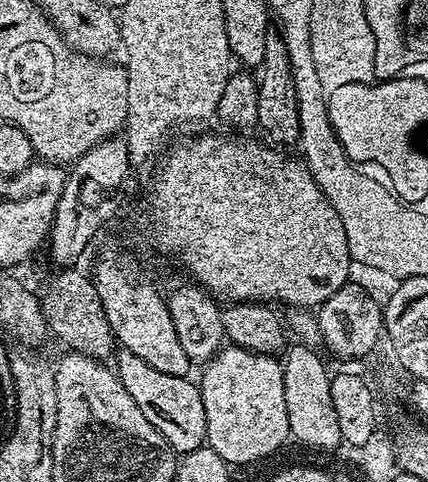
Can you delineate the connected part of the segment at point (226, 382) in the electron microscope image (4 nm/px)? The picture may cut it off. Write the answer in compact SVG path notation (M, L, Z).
M225 346L203 365L198 379L206 406L207 447L213 448L229 466L252 464L276 452L289 439L286 394L282 386L284 365L275 356L245 348Z

